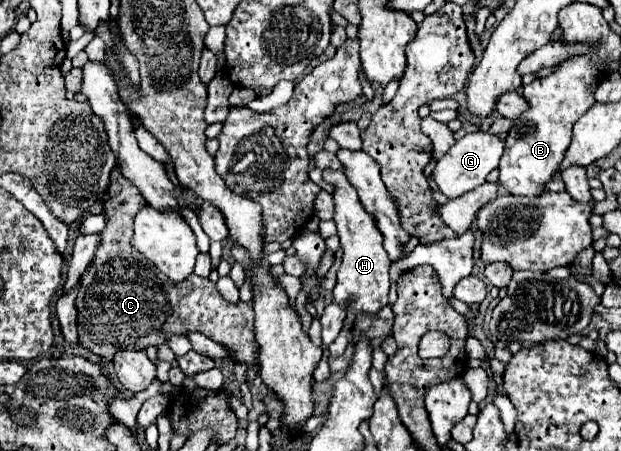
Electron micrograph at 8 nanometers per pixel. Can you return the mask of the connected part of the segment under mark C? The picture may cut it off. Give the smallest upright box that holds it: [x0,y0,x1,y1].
[77,165,259,363]

